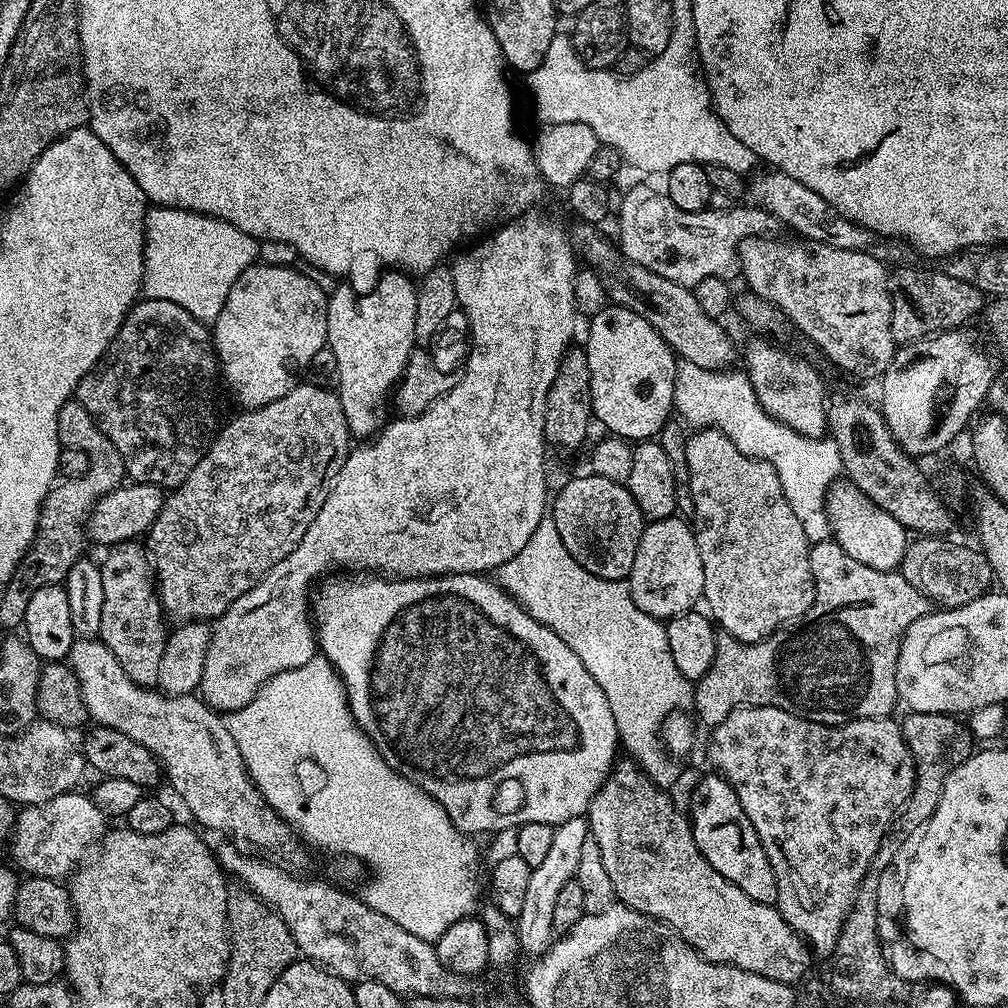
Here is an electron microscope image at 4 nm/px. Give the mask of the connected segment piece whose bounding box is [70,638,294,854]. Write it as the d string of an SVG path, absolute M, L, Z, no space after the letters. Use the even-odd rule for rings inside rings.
M99 638L77 639L70 653L70 666L82 686L82 698L86 702L89 717L99 727L118 730L126 734L126 738L134 738L134 742L146 746L146 750L150 750L150 754L154 754L154 758L160 761L160 770L166 784L168 780L177 798L192 811L193 818L197 820L195 823L201 829L213 828L216 832L225 832L228 835L225 837L260 854L280 852L291 846L294 841L292 827L264 801L242 762L242 754L238 754L238 742L234 742L223 719L199 695L165 696L155 687L136 684L127 676L118 658Z

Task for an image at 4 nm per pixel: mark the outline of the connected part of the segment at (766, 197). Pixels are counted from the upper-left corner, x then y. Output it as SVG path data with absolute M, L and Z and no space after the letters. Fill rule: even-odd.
M779 170L757 171L750 180L750 200L758 208L764 208L775 218L777 225L789 228L789 233L797 237L813 240L826 246L838 246L838 250L858 250L859 252L871 251L874 258L885 262L900 262L906 253L906 248L899 240L891 238L876 238L868 228L855 224L850 218L838 214L822 194L814 194L810 186L802 186L798 178L790 178L790 174ZM756 176L756 177L755 177ZM872 240L874 241L872 244ZM872 244L872 245L871 245Z

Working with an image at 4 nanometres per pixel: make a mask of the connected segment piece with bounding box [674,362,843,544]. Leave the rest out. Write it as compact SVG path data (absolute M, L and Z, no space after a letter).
M677 363L674 408L678 416L680 412L679 419L685 425L693 424L691 427L696 430L716 428L726 434L742 454L770 462L778 474L778 482L782 482L786 502L790 502L809 543L829 539L831 529L825 510L826 494L843 473L838 444L830 436L800 435L775 420L760 404L745 373L732 371Z

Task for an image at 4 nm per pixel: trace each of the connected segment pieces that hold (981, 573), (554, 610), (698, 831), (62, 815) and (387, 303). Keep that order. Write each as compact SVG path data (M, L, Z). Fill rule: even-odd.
M916 538L905 550L898 571L933 605L941 609L957 608L974 602L993 587L994 577L990 562L979 547L967 548L964 544L955 544L952 538Z
M546 514L542 522L538 522L538 530L530 534L530 542L498 569L498 583L504 591L515 598L542 626L549 628L578 658L582 658L582 666L590 670L590 678L602 686L606 694L606 702L610 702L610 710L614 714L616 729L620 732L620 744L629 757L640 765L640 769L652 777L653 784L668 786L674 780L673 761L662 743L662 729L666 717L673 712L692 708L693 681L688 680L674 666L674 658L670 654L670 642L666 638L666 627L656 617L646 614L638 607L632 597L627 583L623 580L607 580L590 574L566 550L562 537L558 535L558 526L554 526L551 515Z
M719 774L711 775L701 775L695 781L696 789L692 791L690 823L694 834L694 842L700 853L708 859L710 866L714 866L714 870L718 870L718 874L722 874L722 878L726 878L734 886L738 886L738 890L750 894L750 898L754 902L775 905L778 886L766 850L762 850L762 842L758 838L754 826L750 826L750 818L746 818L746 810L742 810L742 806L738 802L738 794L734 794L730 782L726 782L723 776Z
M80 790L67 792L58 798L50 798L50 802L45 804L21 807L15 813L15 824L10 837L10 853L12 852L13 860L11 863L28 876L63 881L71 877L81 861L89 855L88 847L105 835L104 823L104 812L98 810L91 795L84 793L83 796Z
M388 270L377 280L374 290L366 293L353 292L351 287L336 288L330 292L328 296L328 317L326 318L326 326L328 327L328 343L327 347L332 351L332 357L337 362L337 378L335 383L338 385L338 395L342 402L342 410L346 414L346 422L348 423L348 431L356 438L371 438L384 427L386 417L384 417L384 403L389 403L390 397L393 395L394 389L400 383L400 375L404 372L404 367L408 365L408 359L416 344L416 335L414 334L414 310L416 309L416 289L415 283L411 284L409 277L399 270Z

